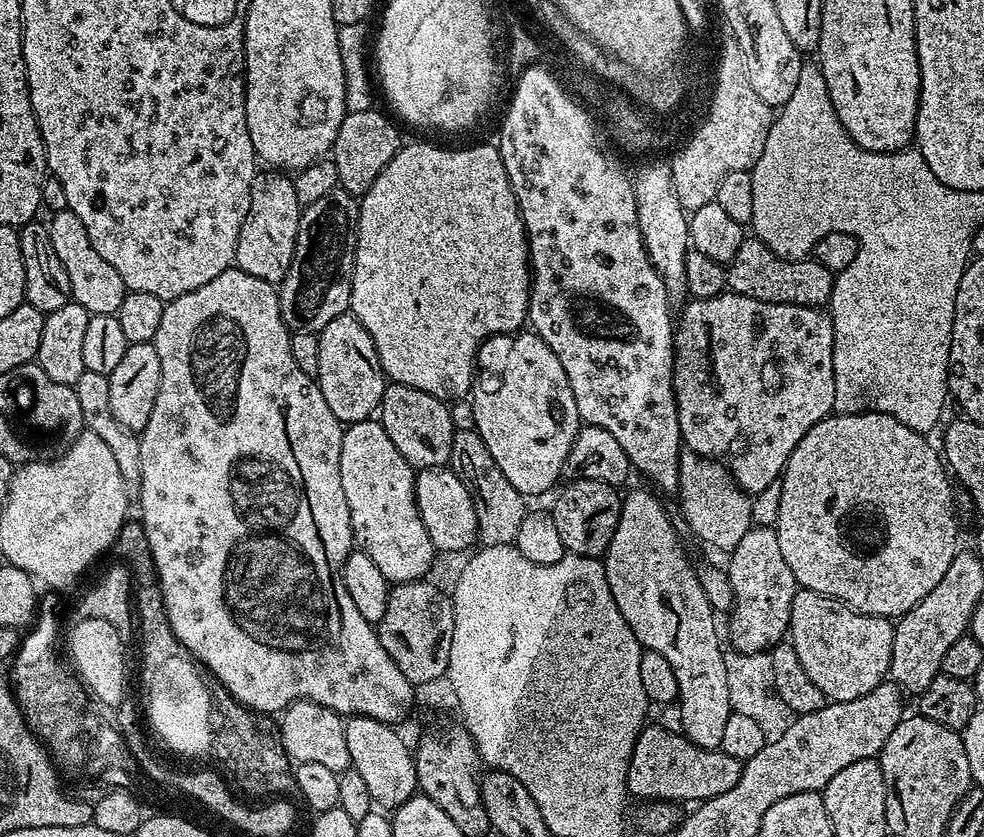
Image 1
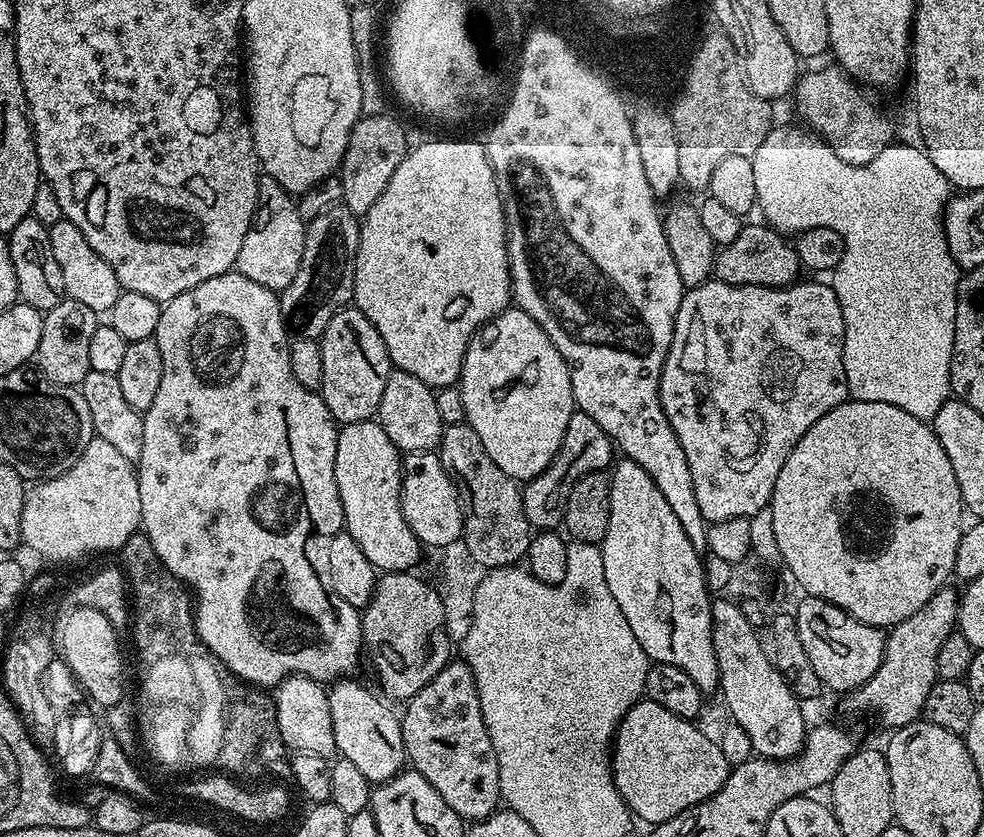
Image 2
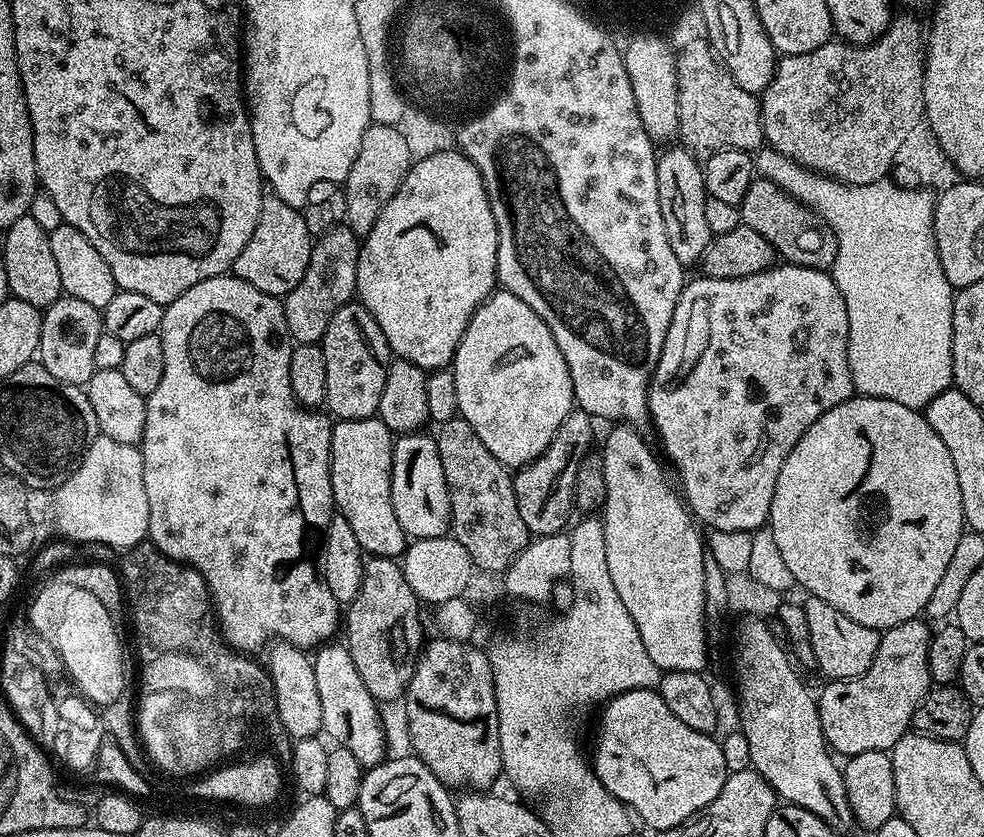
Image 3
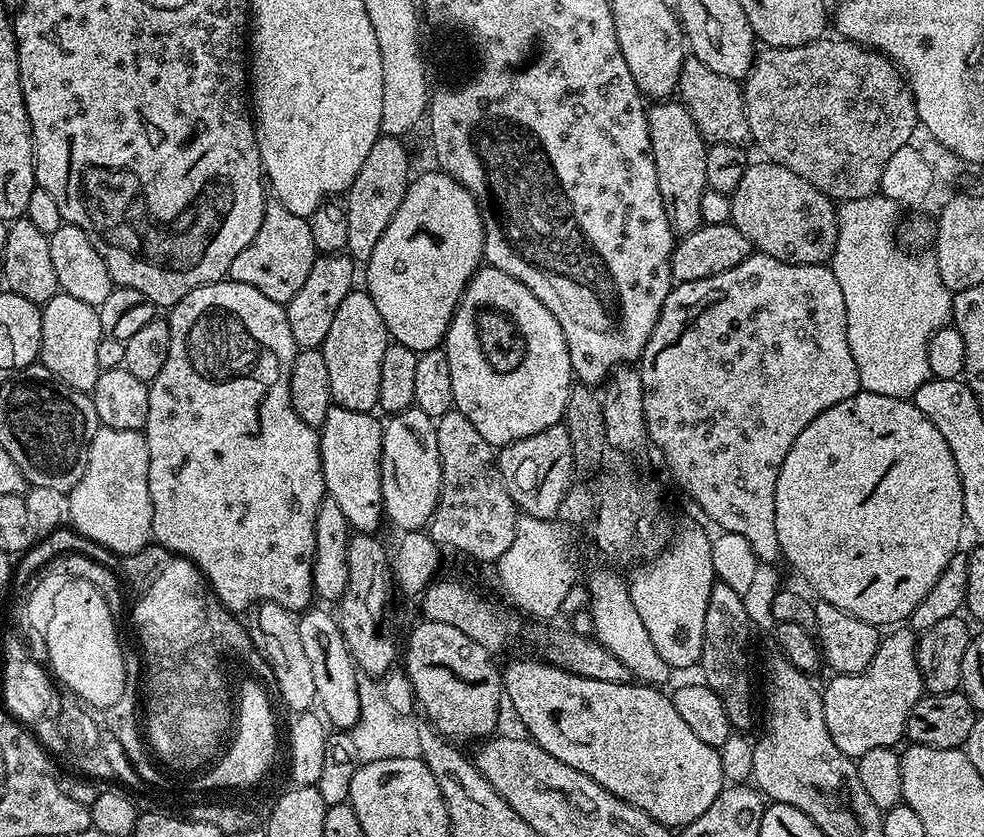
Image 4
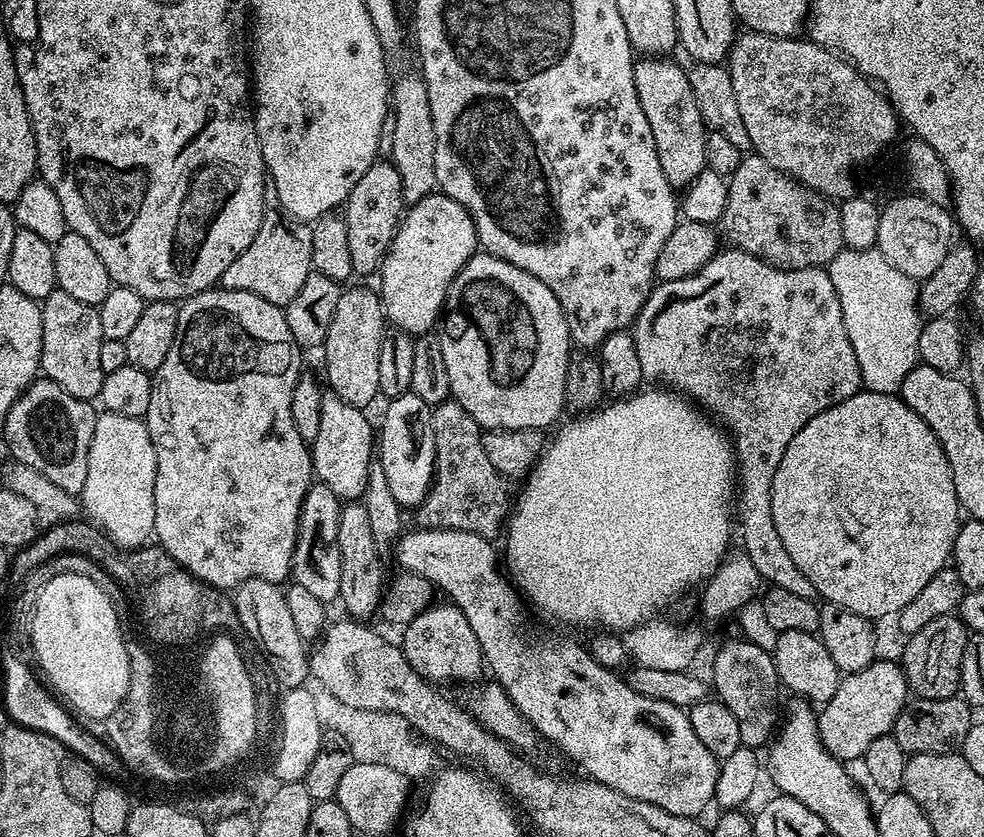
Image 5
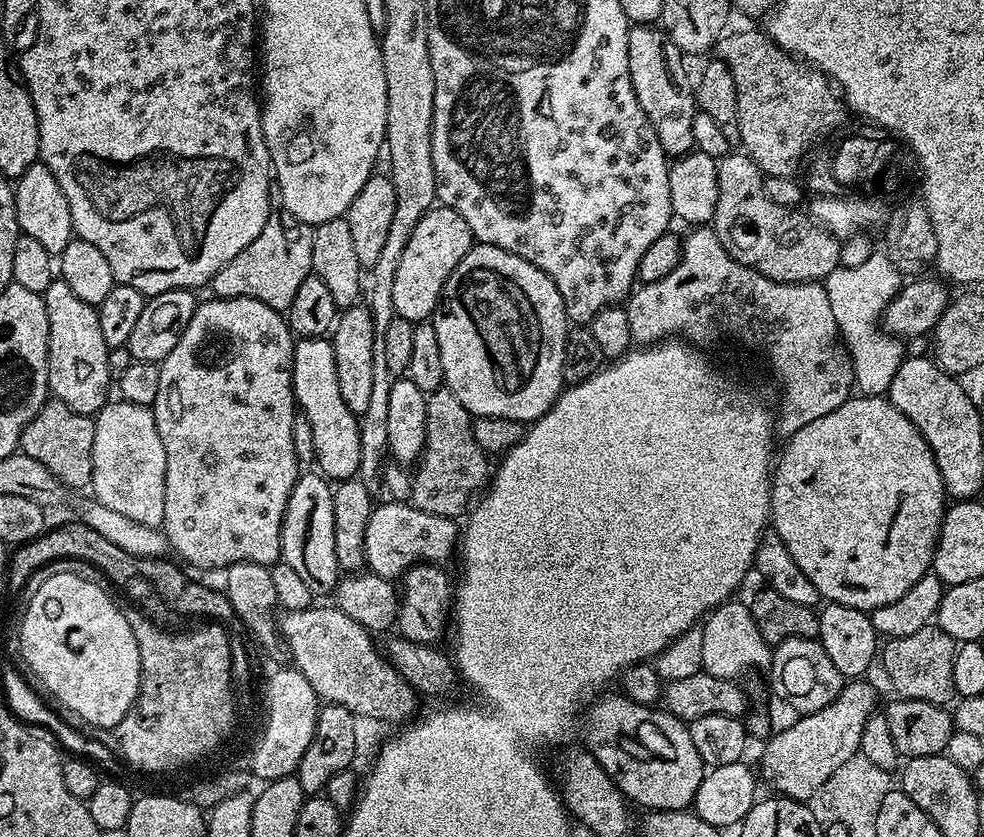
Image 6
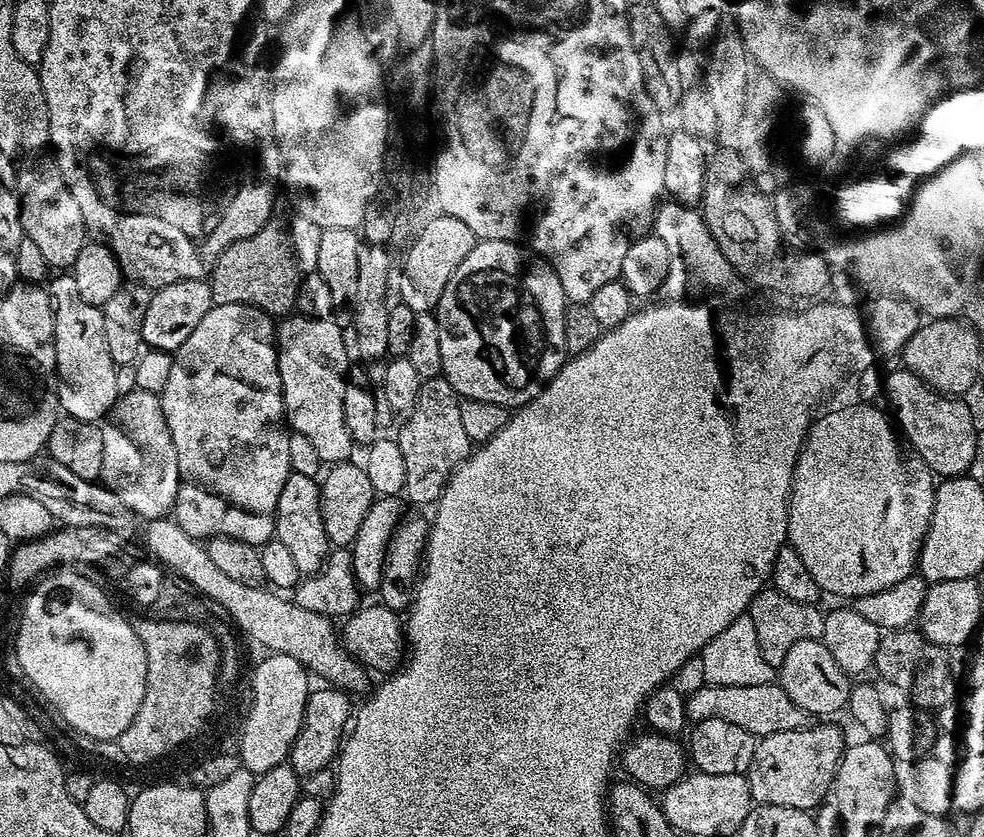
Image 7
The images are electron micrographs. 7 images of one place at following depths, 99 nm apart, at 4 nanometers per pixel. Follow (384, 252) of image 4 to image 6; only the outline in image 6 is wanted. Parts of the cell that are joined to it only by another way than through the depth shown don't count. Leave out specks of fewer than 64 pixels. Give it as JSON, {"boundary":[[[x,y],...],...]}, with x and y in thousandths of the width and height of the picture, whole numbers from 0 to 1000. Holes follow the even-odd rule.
{"boundary":[[[440,246],[438,251],[421,270],[421,280],[417,280],[417,289],[413,289],[413,299],[409,299],[409,308],[404,313],[404,323],[400,327],[400,374],[420,385],[431,385],[443,372],[447,361],[447,348],[453,342],[453,332],[474,308],[479,299],[482,283],[478,270],[470,262],[470,256],[450,246]]]}

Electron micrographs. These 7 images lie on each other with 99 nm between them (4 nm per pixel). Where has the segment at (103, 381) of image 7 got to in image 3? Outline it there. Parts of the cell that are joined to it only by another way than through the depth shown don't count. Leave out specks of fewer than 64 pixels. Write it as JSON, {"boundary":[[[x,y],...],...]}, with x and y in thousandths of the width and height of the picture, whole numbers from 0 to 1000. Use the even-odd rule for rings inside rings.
{"boundary":[[[62,352],[61,357],[44,369],[41,380],[39,432],[47,442],[51,442],[51,447],[55,447],[59,456],[88,460],[98,444],[96,418],[105,395],[106,380],[103,369],[90,366],[80,356]]]}

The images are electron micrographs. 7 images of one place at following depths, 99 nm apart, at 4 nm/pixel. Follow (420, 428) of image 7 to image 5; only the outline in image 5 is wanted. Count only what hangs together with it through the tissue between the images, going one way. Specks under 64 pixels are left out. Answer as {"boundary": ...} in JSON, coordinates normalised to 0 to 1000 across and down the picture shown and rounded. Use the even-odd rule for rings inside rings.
{"boundary":[[[456,476],[439,487],[439,508],[443,556],[433,595],[422,608],[422,625],[429,631],[478,633],[478,638],[507,642],[518,615],[517,579],[494,544],[488,507],[474,495],[468,483]]]}

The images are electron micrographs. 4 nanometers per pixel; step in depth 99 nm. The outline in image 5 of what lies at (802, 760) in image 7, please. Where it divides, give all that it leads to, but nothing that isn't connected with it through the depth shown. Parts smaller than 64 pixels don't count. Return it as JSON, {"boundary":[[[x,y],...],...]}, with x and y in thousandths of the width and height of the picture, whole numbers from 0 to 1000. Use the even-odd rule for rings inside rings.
{"boundary":[[[891,786],[887,789],[884,796],[880,796],[871,803],[861,804],[855,811],[848,832],[837,839],[831,851],[830,872],[833,876],[838,896],[848,907],[855,910],[873,909],[880,901],[880,896],[884,896],[884,886],[888,886],[888,882],[896,882],[905,876],[913,853],[919,847],[924,835],[925,823],[919,809],[919,799],[910,787],[897,789],[897,786]]]}

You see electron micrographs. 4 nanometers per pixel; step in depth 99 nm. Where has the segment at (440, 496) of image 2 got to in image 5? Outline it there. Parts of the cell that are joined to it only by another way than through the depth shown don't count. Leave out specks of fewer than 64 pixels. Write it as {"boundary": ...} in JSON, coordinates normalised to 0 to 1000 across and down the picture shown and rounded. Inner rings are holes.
{"boundary":[[[418,466],[397,474],[391,483],[390,503],[384,507],[384,551],[408,607],[422,609],[433,595],[443,556],[439,487]]]}

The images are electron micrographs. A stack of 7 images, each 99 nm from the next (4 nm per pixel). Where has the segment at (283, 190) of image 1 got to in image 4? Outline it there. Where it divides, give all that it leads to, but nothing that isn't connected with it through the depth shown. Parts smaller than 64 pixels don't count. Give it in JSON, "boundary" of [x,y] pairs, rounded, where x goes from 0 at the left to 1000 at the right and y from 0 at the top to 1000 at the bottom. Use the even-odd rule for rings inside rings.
{"boundary":[[[276,237],[268,245],[266,270],[262,270],[262,280],[258,280],[254,294],[250,294],[250,299],[243,301],[238,313],[234,313],[231,333],[258,342],[258,346],[266,346],[270,356],[291,366],[299,351],[307,346],[322,305],[312,262],[303,256],[295,256],[291,246]]]}

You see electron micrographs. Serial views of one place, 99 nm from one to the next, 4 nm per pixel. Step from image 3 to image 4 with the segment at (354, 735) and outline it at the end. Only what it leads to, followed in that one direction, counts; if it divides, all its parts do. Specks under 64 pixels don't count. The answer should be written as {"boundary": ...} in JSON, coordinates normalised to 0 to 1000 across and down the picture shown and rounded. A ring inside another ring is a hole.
{"boundary":[[[314,725],[304,732],[301,747],[303,763],[307,766],[311,786],[315,786],[315,802],[319,804],[323,846],[338,871],[358,872],[365,861],[364,799],[357,781],[354,780],[354,773],[350,769],[345,740],[338,732],[336,736],[331,728],[321,725]]]}

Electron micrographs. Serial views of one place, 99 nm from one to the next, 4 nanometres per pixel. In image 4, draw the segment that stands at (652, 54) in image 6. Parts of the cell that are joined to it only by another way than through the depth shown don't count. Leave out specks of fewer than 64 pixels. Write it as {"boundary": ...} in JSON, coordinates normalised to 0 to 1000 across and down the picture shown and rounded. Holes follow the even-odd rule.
{"boundary":[[[689,119],[664,123],[659,133],[659,154],[665,189],[669,227],[674,249],[686,283],[704,278],[714,268],[712,260],[713,232],[718,228],[718,171],[700,136],[698,128]]]}

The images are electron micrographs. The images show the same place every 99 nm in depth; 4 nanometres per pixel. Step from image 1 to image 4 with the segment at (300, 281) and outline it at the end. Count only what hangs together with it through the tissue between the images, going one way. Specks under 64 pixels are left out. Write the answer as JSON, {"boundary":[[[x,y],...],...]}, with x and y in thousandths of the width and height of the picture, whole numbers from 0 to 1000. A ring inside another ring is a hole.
{"boundary":[[[353,303],[322,305],[307,346],[303,346],[303,351],[299,351],[297,360],[291,364],[295,399],[299,399],[302,417],[325,416],[328,412],[331,399],[335,399],[339,375],[343,375],[343,366],[348,366],[348,356],[352,356],[359,348],[358,319],[360,312]]]}

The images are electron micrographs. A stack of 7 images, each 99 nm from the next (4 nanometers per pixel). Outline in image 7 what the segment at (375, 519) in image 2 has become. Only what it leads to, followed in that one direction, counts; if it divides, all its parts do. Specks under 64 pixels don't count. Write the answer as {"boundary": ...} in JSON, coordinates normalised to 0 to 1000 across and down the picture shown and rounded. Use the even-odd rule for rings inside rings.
{"boundary":[[[304,375],[294,376],[292,380],[284,384],[283,391],[279,393],[280,399],[280,431],[283,432],[283,442],[285,443],[285,455],[287,456],[287,471],[289,472],[289,496],[291,505],[297,516],[308,519],[313,527],[319,532],[320,540],[323,541],[326,556],[336,557],[339,554],[351,553],[355,548],[354,545],[360,536],[360,527],[356,523],[356,514],[352,514],[352,504],[348,496],[348,474],[352,471],[352,461],[354,460],[354,421],[356,425],[356,416],[350,412],[350,397],[346,392],[347,388],[340,381],[319,380],[318,378],[306,378]]]}

